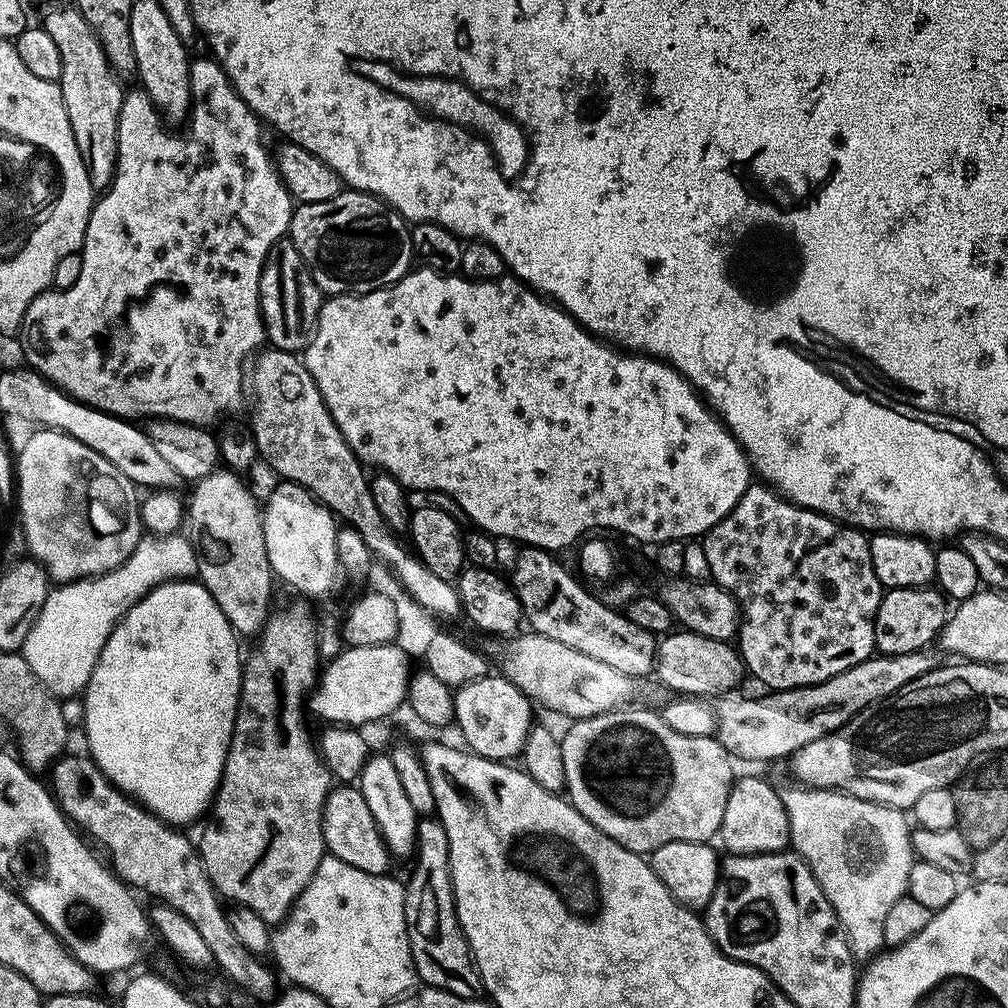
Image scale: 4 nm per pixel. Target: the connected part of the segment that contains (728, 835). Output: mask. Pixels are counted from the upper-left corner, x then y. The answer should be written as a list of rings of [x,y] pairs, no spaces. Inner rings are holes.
[[[744,776],[735,781],[730,790],[730,798],[726,798],[726,810],[722,814],[722,826],[718,840],[728,847],[727,851],[734,856],[753,856],[763,852],[782,852],[792,843],[790,834],[790,818],[786,814],[786,806],[782,802],[777,785],[763,780],[760,776]]]

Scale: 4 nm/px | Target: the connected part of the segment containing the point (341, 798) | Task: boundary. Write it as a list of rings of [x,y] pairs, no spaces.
[[[336,786],[328,793],[328,800],[324,803],[324,846],[331,855],[342,858],[342,862],[350,862],[350,866],[358,866],[358,870],[366,870],[366,874],[378,874],[379,876],[385,875],[389,871],[388,860],[390,861],[390,853],[384,839],[380,833],[380,827],[374,822],[374,814],[370,814],[370,806],[366,806],[366,798],[362,798],[359,787],[356,786]]]

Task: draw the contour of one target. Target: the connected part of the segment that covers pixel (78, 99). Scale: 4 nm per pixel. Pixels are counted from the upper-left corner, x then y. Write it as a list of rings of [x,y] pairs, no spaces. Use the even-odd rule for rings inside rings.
[[[79,8],[46,9],[42,27],[48,31],[50,38],[54,38],[58,54],[62,54],[62,74],[58,83],[62,90],[62,102],[66,102],[70,130],[74,130],[74,142],[78,142],[78,154],[86,166],[93,189],[103,190],[116,177],[118,116],[122,110],[125,85],[120,85],[121,77],[108,61],[102,42]]]

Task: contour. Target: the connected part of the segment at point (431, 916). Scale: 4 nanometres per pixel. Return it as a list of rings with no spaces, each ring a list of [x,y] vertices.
[[[424,818],[417,823],[415,860],[412,877],[406,880],[404,905],[416,975],[429,988],[440,988],[467,1000],[483,997],[484,983],[472,960],[468,939],[464,937],[464,931],[460,929],[456,917],[450,870],[450,842],[440,819]]]

